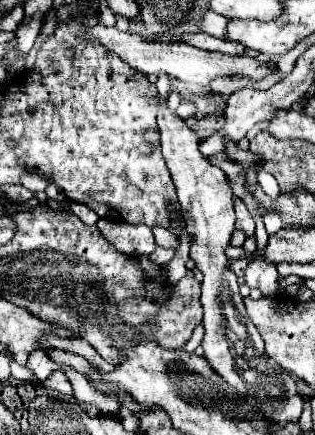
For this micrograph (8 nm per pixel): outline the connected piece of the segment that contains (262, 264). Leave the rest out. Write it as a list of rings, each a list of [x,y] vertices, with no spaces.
[[[250,257],[250,265],[244,271],[244,281],[248,287],[258,287],[262,291],[262,297],[278,295],[278,271],[274,263]]]

